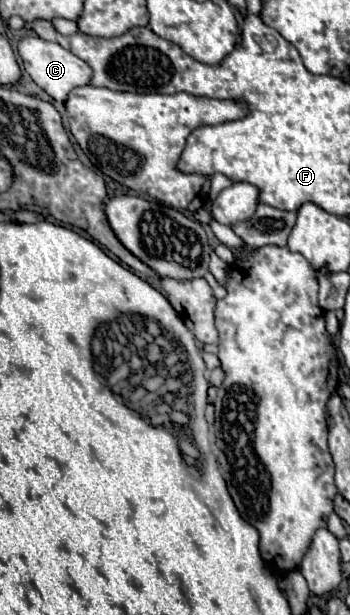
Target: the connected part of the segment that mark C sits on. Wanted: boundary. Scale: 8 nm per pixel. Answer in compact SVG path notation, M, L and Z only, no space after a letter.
M27 34L19 40L17 50L19 50L23 66L29 72L29 76L33 78L33 82L59 102L65 102L69 90L89 84L89 74L91 74L89 66L81 58L77 58L73 52L65 50L63 46L59 46L55 42L43 40L37 34Z

